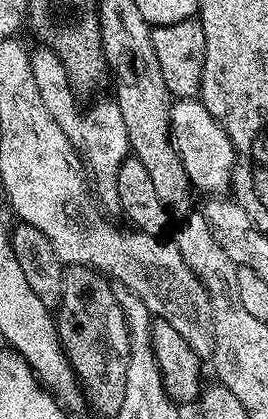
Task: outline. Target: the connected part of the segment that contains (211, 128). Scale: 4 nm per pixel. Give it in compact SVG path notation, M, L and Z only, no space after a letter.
M199 98L177 99L172 104L172 144L197 192L224 193L232 187L236 154L226 129L205 109Z

